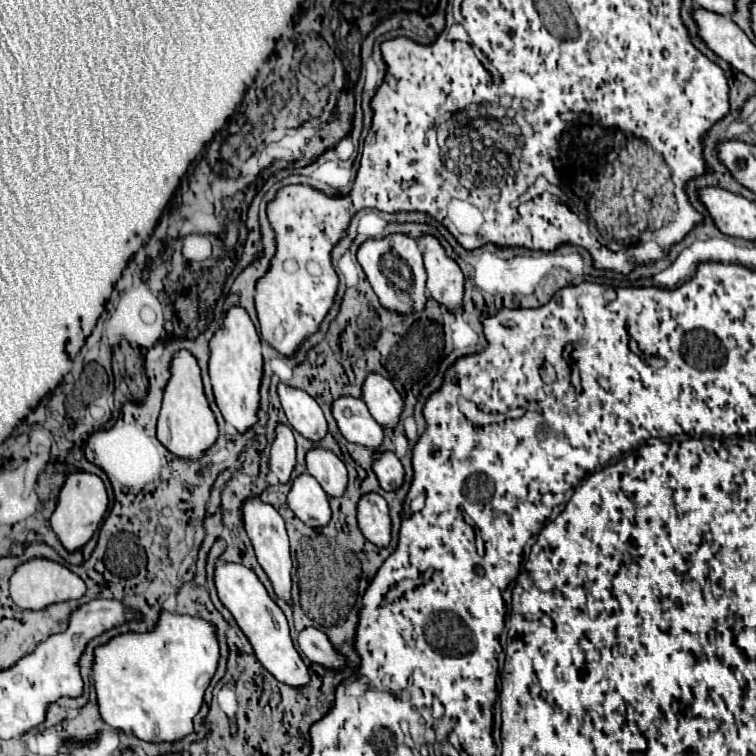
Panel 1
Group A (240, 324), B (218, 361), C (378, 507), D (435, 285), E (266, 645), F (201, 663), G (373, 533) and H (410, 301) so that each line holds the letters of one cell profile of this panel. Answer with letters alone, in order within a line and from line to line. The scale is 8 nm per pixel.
A B
C G
D
E
F
H

